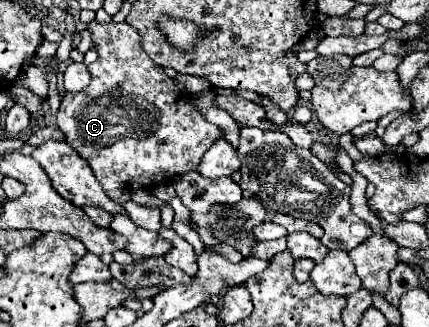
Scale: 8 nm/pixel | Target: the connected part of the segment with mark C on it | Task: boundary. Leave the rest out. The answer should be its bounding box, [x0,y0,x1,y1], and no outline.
[56,20,222,192]

